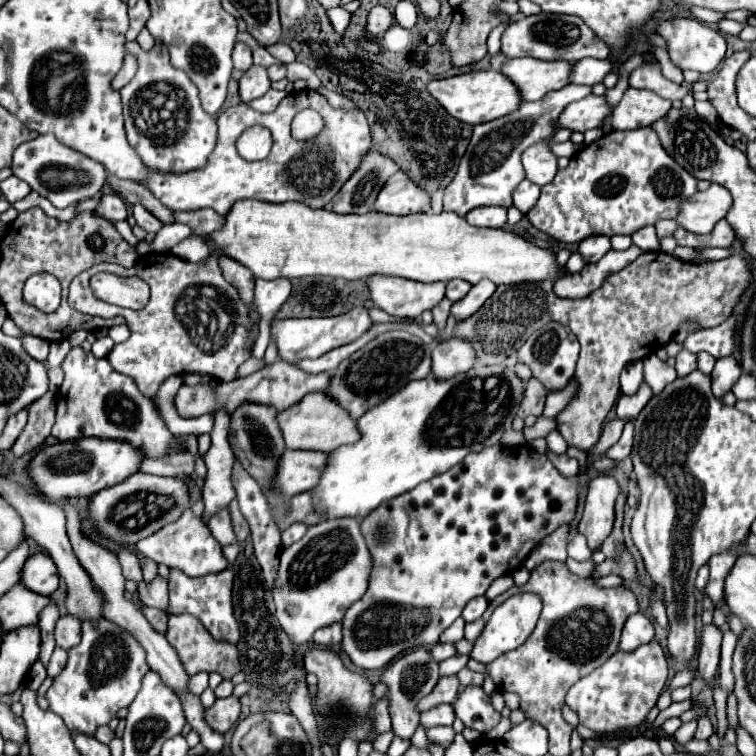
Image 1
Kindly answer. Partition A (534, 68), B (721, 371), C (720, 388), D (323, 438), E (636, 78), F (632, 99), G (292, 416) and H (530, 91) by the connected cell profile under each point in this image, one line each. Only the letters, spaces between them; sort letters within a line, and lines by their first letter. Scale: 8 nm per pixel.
A H
B C
D G
E
F

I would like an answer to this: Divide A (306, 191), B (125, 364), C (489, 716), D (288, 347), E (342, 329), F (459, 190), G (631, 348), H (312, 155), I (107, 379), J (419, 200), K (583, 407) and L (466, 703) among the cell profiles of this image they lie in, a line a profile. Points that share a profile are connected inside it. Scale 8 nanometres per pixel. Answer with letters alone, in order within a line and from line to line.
A H
B
C L
D E
F
G K
I
J

